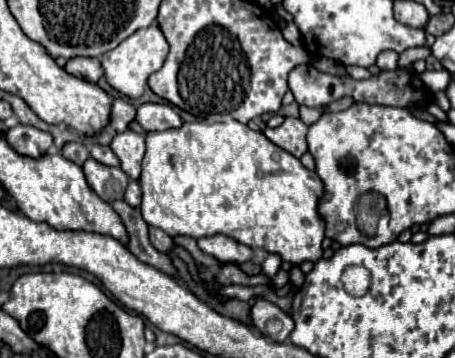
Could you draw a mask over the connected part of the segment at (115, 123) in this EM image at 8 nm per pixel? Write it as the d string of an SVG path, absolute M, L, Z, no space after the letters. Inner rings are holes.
M115 98L111 102L111 114L109 114L109 124L117 130L117 132L125 132L127 124L135 118L135 108L125 102L123 98Z

